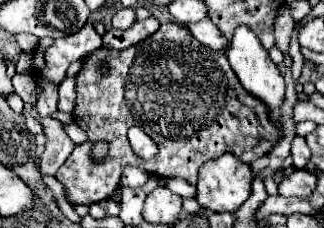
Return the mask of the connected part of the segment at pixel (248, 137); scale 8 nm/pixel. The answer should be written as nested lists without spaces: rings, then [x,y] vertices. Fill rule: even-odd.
[[[162,24],[152,36],[142,40],[142,44],[136,44],[126,50],[114,50],[114,48],[96,48],[94,52],[88,52],[82,58],[82,70],[76,76],[76,108],[74,108],[74,122],[88,134],[86,144],[78,144],[68,160],[62,164],[62,168],[56,172],[56,180],[60,180],[66,188],[66,200],[76,204],[94,204],[100,200],[108,200],[120,186],[120,174],[126,166],[138,166],[142,170],[148,170],[152,176],[162,178],[184,178],[188,184],[196,186],[198,168],[212,158],[218,158],[222,154],[234,154],[238,160],[244,160],[244,164],[252,164],[260,156],[270,152],[270,146],[278,142],[280,128],[274,126],[270,120],[266,106],[250,96],[242,84],[238,82],[234,70],[230,68],[224,52],[214,52],[212,48],[206,48],[194,40],[194,36],[188,32],[182,24]],[[100,62],[108,64],[108,72],[100,74]],[[130,126],[142,126],[142,130],[158,144],[160,152],[152,160],[140,160],[130,146],[126,144],[126,132]],[[94,140],[108,140],[110,152],[104,162],[94,164],[90,158],[90,142]]]

